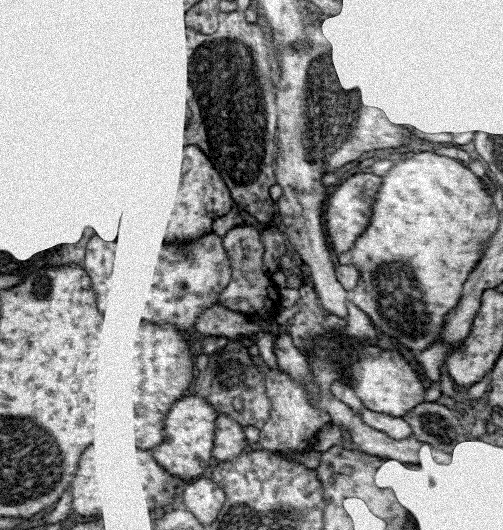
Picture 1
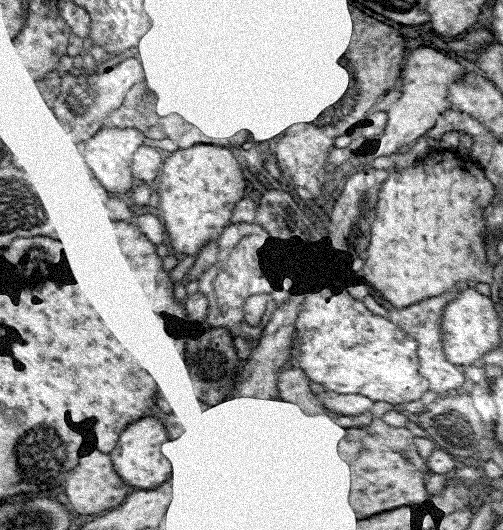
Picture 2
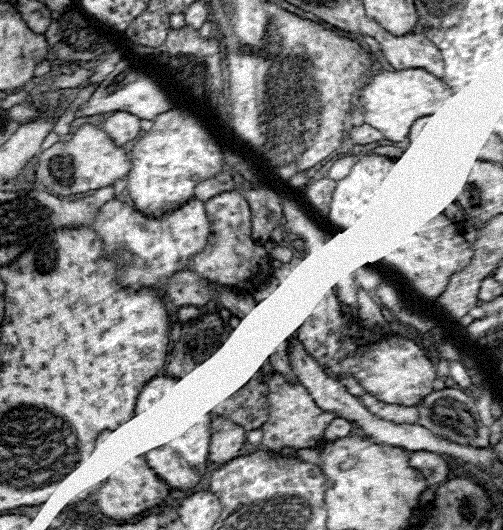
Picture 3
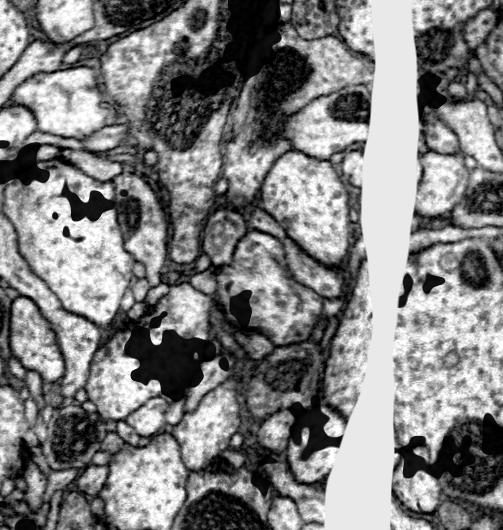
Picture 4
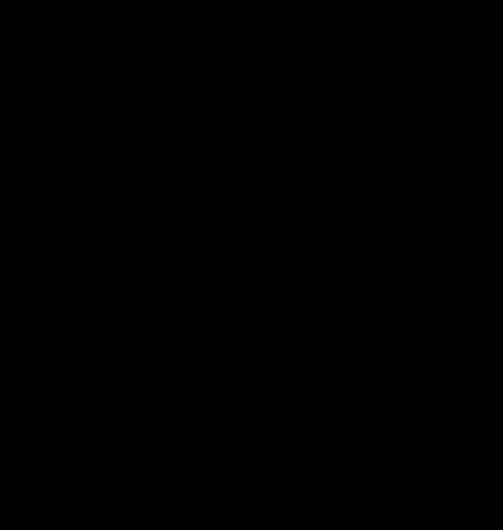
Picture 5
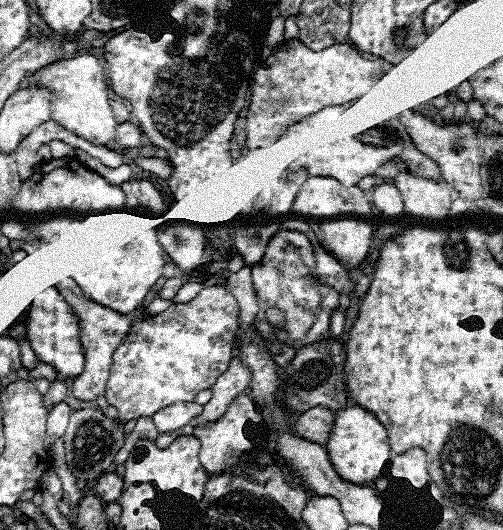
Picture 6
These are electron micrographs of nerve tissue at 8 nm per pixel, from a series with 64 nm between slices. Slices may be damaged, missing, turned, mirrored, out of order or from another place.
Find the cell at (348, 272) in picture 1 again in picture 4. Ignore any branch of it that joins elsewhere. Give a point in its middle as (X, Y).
(142, 289)

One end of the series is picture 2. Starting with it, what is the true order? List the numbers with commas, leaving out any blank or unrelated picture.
2, 6, 4, 3, 1

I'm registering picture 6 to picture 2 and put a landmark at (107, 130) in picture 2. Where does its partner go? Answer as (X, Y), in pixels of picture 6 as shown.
(426, 172)

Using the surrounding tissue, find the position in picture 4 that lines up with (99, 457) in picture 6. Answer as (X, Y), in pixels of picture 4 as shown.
(80, 453)

